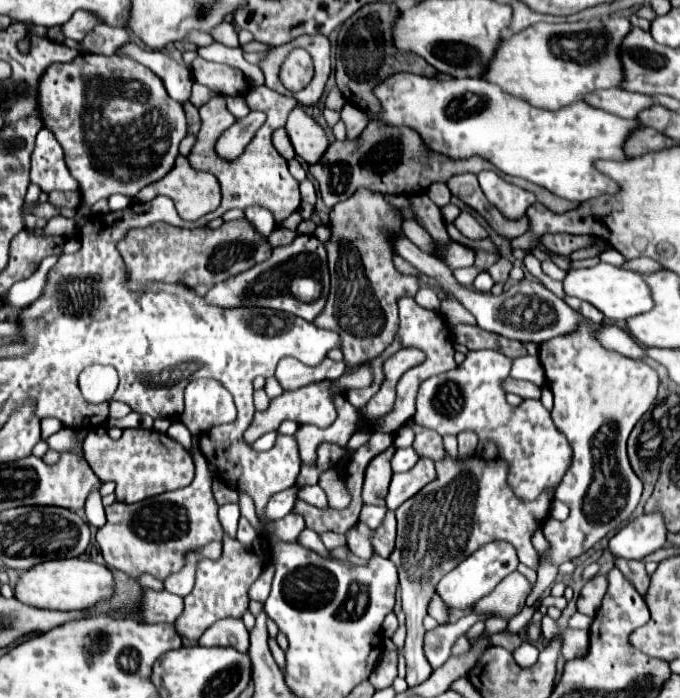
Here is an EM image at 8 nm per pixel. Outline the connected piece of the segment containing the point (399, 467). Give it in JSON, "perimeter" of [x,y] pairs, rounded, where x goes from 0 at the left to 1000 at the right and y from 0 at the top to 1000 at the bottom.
{"perimeter":[[[607,639],[584,642],[584,648],[575,659],[575,670],[578,670],[578,676],[599,676],[613,665],[613,659],[616,659],[616,650],[610,648]]]}

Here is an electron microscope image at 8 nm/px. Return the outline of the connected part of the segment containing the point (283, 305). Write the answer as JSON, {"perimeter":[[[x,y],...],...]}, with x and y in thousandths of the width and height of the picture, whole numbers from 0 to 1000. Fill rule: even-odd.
{"perimeter":[[[440,335],[431,350],[425,352],[410,352],[401,355],[399,372],[390,372],[378,381],[372,381],[363,390],[354,390],[331,404],[316,407],[304,421],[301,433],[319,441],[351,441],[351,438],[381,438],[381,441],[399,441],[399,444],[413,444],[431,453],[440,453],[446,458],[460,461],[478,441],[481,436],[481,404],[478,404],[478,384],[481,384],[481,361],[478,352],[460,338],[460,335]],[[440,395],[454,395],[472,407],[472,424],[463,433],[440,433],[431,427],[425,407],[428,401]]]}

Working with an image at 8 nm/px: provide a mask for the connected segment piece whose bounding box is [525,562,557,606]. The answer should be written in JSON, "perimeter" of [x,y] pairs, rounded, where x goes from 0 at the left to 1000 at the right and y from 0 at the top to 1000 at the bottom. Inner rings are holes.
{"perimeter":[[[799,805],[790,819],[790,832],[784,848],[775,855],[772,867],[782,868],[796,854],[796,851],[809,842],[819,825],[819,811]]]}

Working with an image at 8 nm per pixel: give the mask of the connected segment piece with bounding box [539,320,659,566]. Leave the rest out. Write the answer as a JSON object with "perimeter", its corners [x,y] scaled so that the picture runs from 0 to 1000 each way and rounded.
{"perimeter":[[[863,458],[849,470],[851,476],[810,484],[793,496],[804,553],[816,567],[810,599],[843,645],[840,670],[816,702],[816,713],[834,722],[840,736],[831,748],[807,742],[799,751],[799,765],[810,779],[804,799],[819,811],[860,794],[875,777],[916,754],[934,734],[946,702],[922,656],[922,628],[934,605],[957,585],[969,542],[946,516],[884,499],[872,484],[875,470]]]}

